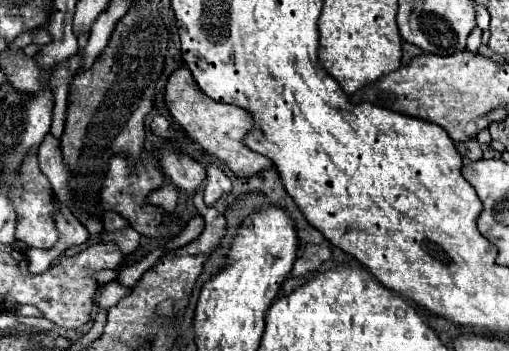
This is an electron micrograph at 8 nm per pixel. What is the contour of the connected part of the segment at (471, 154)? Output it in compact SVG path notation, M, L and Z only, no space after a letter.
M477 139L457 143L457 151L459 151L459 155L461 155L465 161L479 161L479 159L483 157L483 155L481 155L481 147L479 147Z

